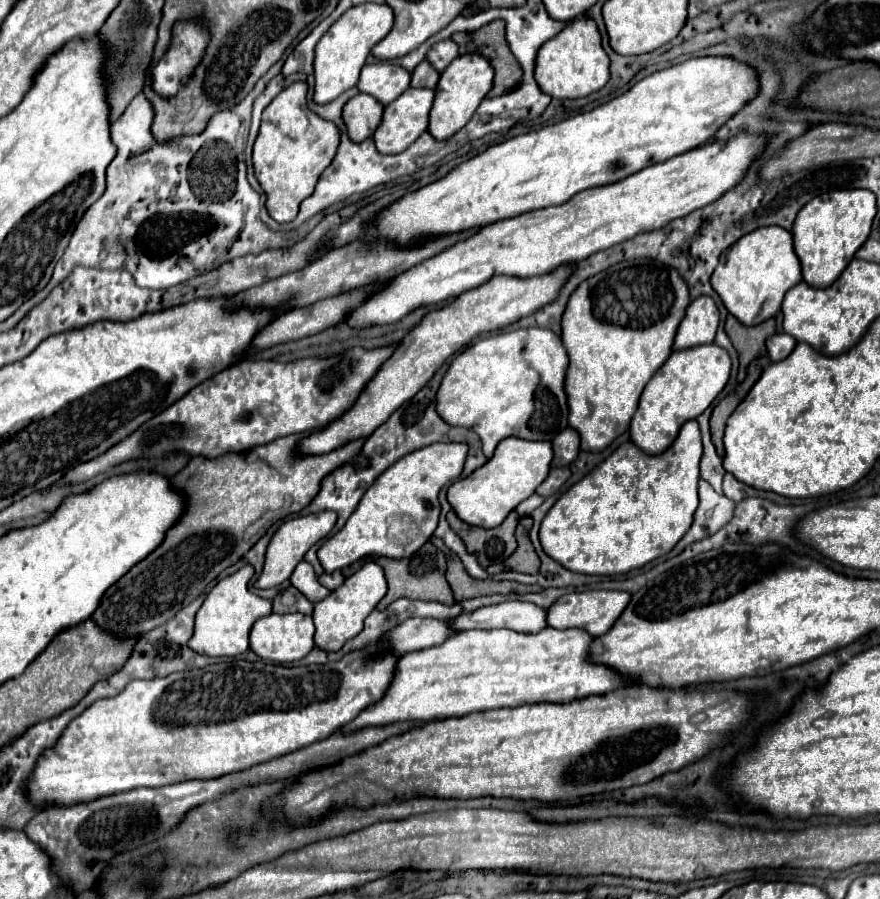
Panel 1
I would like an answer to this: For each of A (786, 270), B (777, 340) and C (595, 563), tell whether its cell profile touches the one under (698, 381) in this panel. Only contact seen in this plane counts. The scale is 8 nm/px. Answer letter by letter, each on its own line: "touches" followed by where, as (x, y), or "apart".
A: apart
B: apart
C: touches (668, 447)

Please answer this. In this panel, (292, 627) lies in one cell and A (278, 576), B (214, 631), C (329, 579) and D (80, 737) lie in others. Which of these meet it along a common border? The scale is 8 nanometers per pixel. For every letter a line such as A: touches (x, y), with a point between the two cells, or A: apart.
A: apart
B: touches (251, 628)
C: apart
D: touches (278, 661)

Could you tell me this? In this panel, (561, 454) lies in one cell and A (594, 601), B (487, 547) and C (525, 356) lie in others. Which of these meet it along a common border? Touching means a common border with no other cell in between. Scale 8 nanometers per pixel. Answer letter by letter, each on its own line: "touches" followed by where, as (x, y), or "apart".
A: apart
B: apart
C: touches (560, 432)

